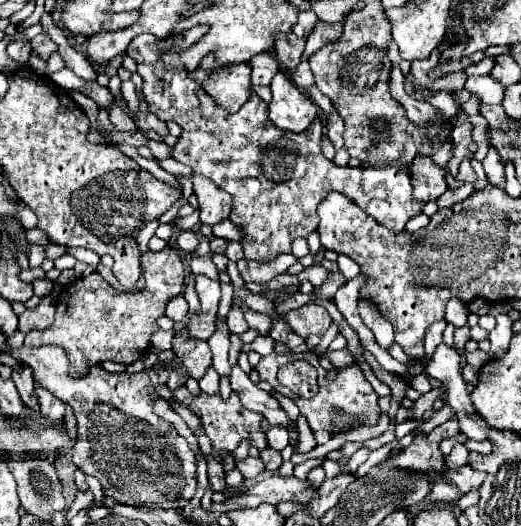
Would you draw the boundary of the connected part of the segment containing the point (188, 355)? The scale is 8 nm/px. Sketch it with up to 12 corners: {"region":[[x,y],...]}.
{"region":[[184,328],[176,334],[172,350],[182,368],[170,374],[168,388],[188,376],[200,380],[212,366],[206,340],[190,338]]}

